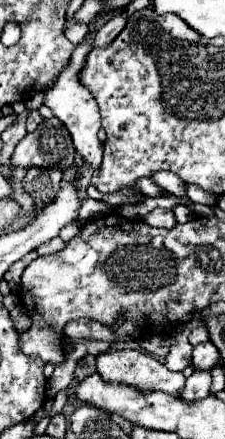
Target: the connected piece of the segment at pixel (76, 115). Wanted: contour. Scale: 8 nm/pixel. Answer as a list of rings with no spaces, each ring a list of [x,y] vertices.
[[[96,17],[90,21],[88,25],[88,33],[86,37],[76,45],[66,69],[60,73],[58,81],[54,83],[54,87],[50,87],[46,93],[44,93],[44,105],[52,109],[52,113],[66,125],[66,129],[70,131],[72,135],[72,141],[74,141],[74,147],[76,151],[92,165],[92,169],[98,169],[100,163],[102,163],[102,143],[98,141],[96,133],[100,129],[100,115],[98,115],[98,105],[90,93],[88,87],[82,85],[80,81],[80,73],[82,73],[82,67],[86,65],[86,57],[88,53],[92,51],[92,41],[94,41],[94,31],[100,27],[100,21],[98,19],[104,19],[104,17]]]

